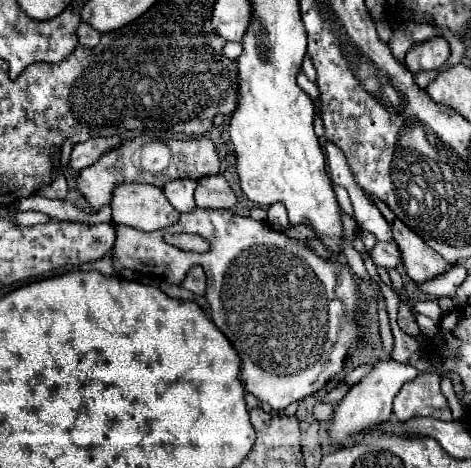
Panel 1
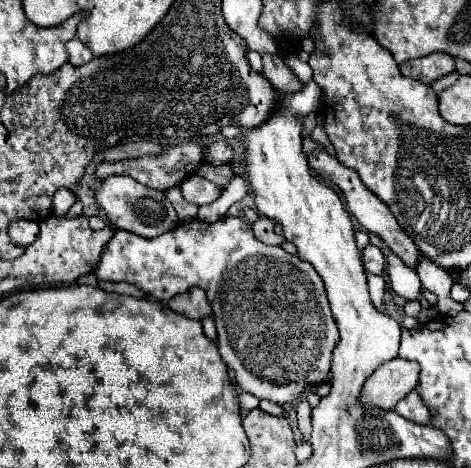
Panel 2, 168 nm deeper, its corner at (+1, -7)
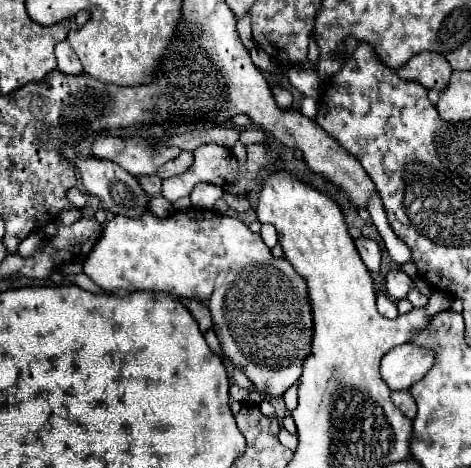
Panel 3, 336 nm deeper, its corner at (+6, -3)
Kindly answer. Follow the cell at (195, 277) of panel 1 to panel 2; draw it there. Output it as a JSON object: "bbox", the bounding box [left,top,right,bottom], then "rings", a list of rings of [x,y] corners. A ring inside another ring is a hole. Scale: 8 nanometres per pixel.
{"bbox":[169,287,211,319],"rings":[[[193,287],[187,293],[173,297],[169,301],[169,307],[185,317],[191,317],[191,319],[203,319],[203,317],[211,315],[211,305],[207,303],[205,291],[199,287]]]}

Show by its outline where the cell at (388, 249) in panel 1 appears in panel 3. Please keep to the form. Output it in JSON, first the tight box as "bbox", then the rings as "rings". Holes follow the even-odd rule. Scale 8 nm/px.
{"bbox":[354,237,382,273],"rings":[[[358,237],[358,239],[354,239],[354,245],[356,245],[364,265],[368,267],[368,271],[376,273],[380,269],[380,257],[382,257],[378,243],[374,239],[368,239],[368,237]]]}

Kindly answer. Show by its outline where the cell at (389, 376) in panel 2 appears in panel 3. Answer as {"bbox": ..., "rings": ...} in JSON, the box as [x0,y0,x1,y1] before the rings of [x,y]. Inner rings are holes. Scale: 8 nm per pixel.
{"bbox":[380,343,434,391],"rings":[[[404,343],[382,357],[380,377],[392,391],[410,389],[428,373],[432,363],[434,357],[428,349],[418,349],[412,343]]]}

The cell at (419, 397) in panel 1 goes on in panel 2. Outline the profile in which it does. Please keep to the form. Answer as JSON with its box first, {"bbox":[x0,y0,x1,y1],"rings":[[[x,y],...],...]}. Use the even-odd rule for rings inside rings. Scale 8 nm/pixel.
{"bbox":[395,391,431,425],"rings":[[[411,391],[407,397],[403,397],[403,399],[397,403],[395,411],[397,411],[401,417],[413,421],[413,423],[427,425],[427,423],[431,421],[431,417],[429,417],[431,413],[429,413],[427,405],[421,401],[421,397],[419,397],[417,391]]]}

